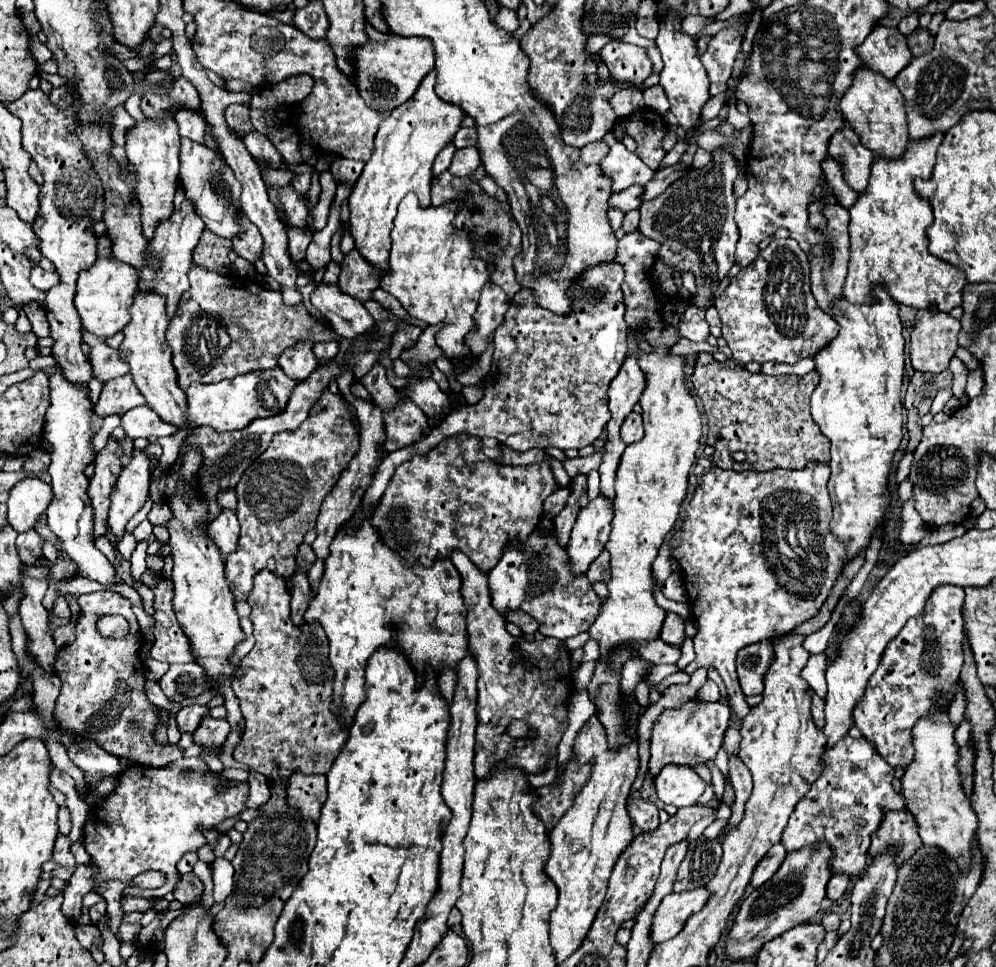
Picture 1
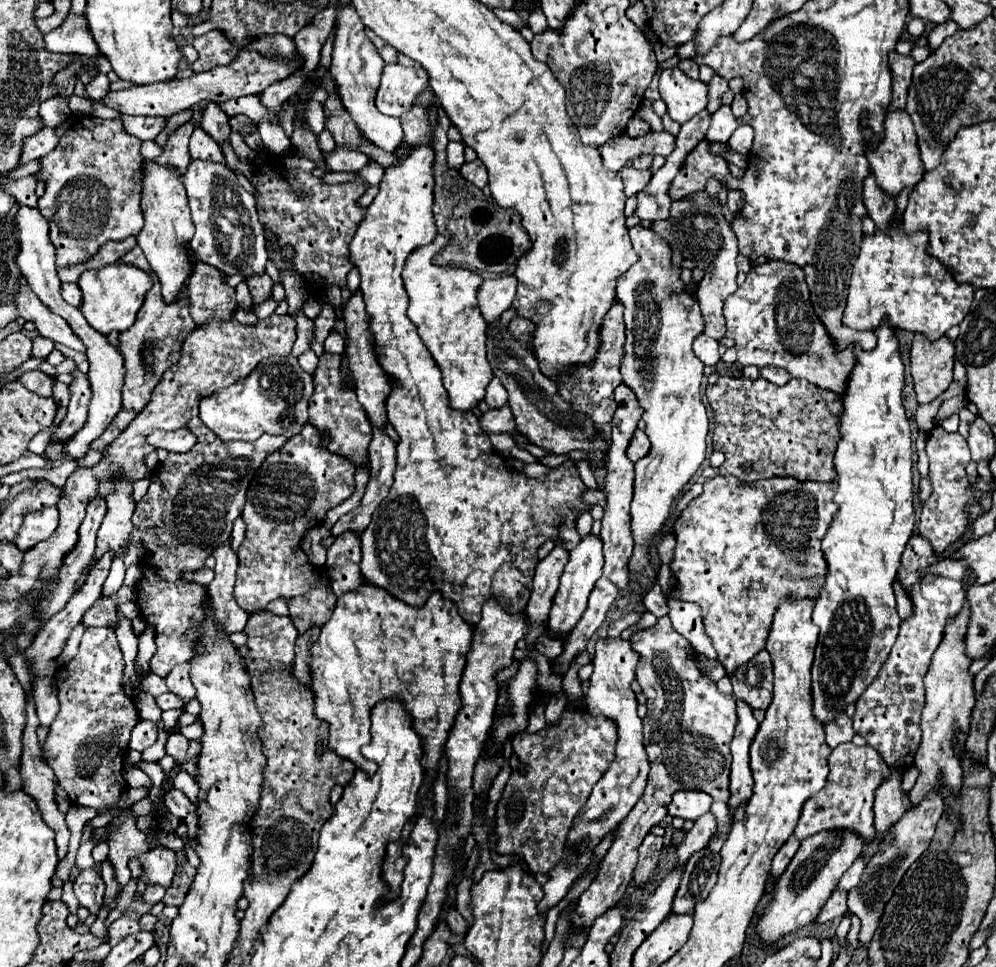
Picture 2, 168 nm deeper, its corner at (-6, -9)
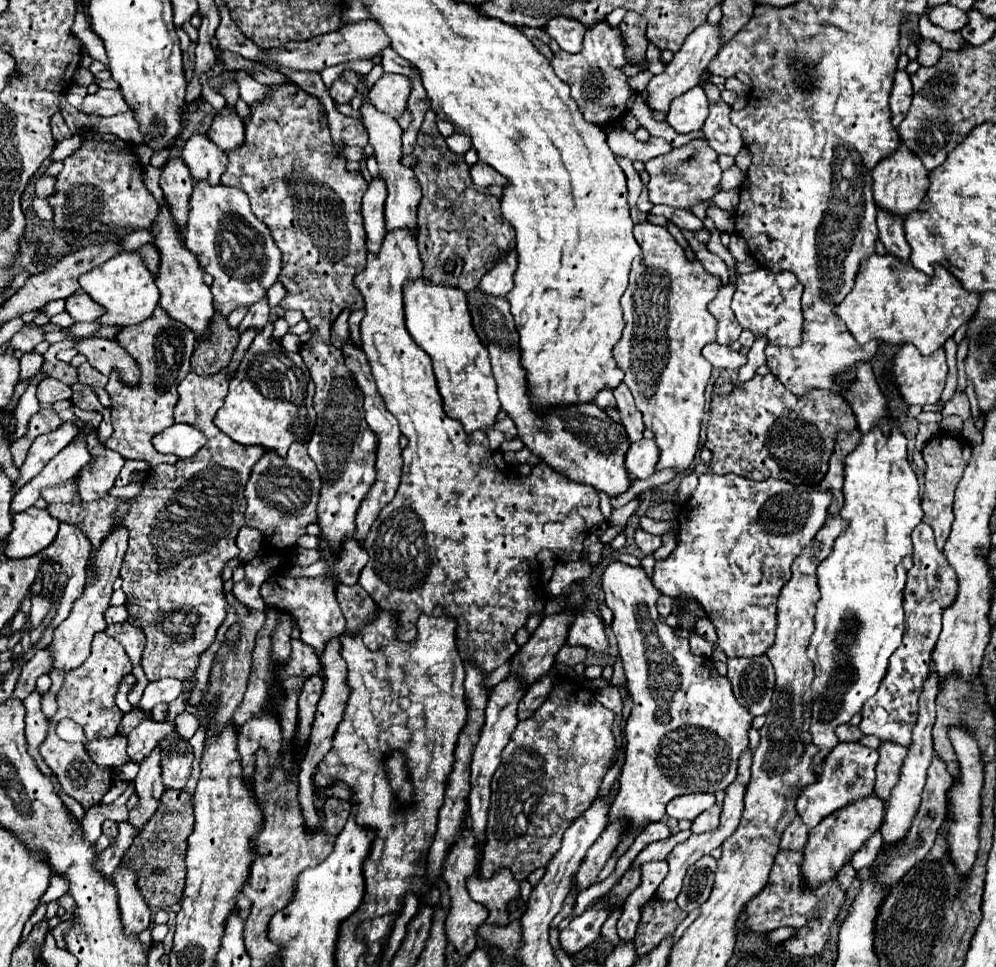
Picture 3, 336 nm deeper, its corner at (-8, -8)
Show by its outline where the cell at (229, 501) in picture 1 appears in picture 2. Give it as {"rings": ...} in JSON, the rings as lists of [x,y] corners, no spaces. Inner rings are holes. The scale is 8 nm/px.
{"rings":[[[237,518],[235,524],[233,524],[233,534],[231,534],[231,546],[233,546],[235,550],[237,550],[239,544],[243,542],[243,536],[245,536],[245,524],[243,524],[241,518]]]}

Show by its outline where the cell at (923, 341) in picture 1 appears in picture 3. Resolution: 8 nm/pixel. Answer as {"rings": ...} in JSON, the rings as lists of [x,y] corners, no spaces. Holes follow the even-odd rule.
{"rings":[[[913,343],[903,345],[895,357],[893,377],[899,385],[903,399],[909,405],[933,405],[939,401],[947,381],[945,349],[937,349],[933,355],[921,355]]]}

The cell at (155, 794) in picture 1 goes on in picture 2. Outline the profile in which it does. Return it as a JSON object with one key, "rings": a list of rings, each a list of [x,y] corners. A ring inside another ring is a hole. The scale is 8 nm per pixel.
{"rings":[[[155,848],[155,850],[141,854],[139,860],[145,866],[143,876],[137,882],[139,886],[161,884],[167,888],[171,884],[173,874],[175,874],[175,852],[165,850],[165,848]]]}

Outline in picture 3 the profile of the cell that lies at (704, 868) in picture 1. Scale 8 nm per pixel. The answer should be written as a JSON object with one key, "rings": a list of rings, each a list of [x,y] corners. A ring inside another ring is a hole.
{"rings":[[[711,855],[701,857],[695,865],[689,867],[683,881],[683,889],[677,897],[677,905],[683,911],[691,913],[709,899],[715,879],[715,869],[717,869],[717,859],[713,859]]]}

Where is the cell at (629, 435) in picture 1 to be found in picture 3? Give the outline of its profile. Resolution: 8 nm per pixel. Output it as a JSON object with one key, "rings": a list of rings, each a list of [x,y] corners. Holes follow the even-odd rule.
{"rings":[[[643,437],[641,441],[637,441],[629,447],[627,457],[625,457],[625,467],[637,479],[645,479],[645,477],[653,475],[657,459],[659,459],[659,449],[657,449],[655,441]]]}

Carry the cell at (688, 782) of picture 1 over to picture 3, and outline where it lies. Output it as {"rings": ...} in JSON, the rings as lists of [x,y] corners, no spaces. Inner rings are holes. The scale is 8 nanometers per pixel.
{"rings":[[[697,793],[697,795],[681,795],[667,805],[667,815],[673,819],[689,819],[693,821],[697,815],[715,805],[715,795]]]}

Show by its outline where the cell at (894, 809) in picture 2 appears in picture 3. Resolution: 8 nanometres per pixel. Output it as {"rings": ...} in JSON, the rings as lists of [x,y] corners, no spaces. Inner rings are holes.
{"rings":[[[881,743],[879,745],[879,763],[877,763],[877,783],[875,795],[885,803],[891,797],[893,787],[899,783],[901,765],[907,757],[907,749],[895,743]]]}

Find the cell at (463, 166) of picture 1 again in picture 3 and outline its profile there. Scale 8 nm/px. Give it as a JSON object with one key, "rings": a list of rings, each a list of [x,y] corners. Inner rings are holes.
{"rings":[[[481,161],[471,165],[471,179],[477,187],[505,185],[505,179],[501,179],[501,175],[497,171],[493,171],[493,167],[489,167],[487,163],[481,163]]]}

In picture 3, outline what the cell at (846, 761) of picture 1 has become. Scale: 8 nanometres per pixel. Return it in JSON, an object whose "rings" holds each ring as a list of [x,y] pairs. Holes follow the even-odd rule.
{"rings":[[[837,743],[821,765],[819,783],[801,791],[797,799],[797,811],[801,815],[801,821],[807,825],[807,829],[815,827],[821,819],[835,813],[837,809],[873,795],[877,759],[879,759],[877,749],[869,749],[861,743]]]}

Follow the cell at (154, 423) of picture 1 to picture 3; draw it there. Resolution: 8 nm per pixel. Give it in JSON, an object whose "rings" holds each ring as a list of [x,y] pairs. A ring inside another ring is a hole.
{"rings":[[[173,423],[171,427],[167,427],[165,431],[153,437],[153,445],[157,451],[173,453],[181,459],[181,457],[195,455],[205,445],[205,437],[201,435],[201,431],[189,425]]]}

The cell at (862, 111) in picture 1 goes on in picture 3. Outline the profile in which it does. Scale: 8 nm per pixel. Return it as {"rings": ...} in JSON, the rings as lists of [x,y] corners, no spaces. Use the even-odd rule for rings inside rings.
{"rings":[[[899,143],[895,153],[891,153],[885,159],[881,159],[871,169],[871,177],[873,177],[873,195],[875,195],[877,207],[893,211],[893,213],[903,215],[903,217],[909,211],[915,211],[919,207],[919,203],[925,197],[927,187],[929,187],[927,169],[923,167],[921,159],[917,159],[917,155],[913,151],[909,151],[909,147],[905,147],[905,143]]]}

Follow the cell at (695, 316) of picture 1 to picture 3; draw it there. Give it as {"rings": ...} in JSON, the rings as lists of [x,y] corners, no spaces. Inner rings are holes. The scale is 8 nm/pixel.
{"rings":[[[709,343],[703,347],[703,357],[717,369],[739,369],[747,357],[731,351],[727,345],[719,345],[719,343]]]}

